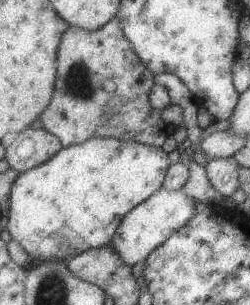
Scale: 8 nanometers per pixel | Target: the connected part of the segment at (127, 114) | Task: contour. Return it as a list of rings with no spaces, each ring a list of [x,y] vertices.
[[[113,17],[113,20],[94,31],[68,26],[63,33],[58,56],[55,92],[40,119],[44,128],[57,136],[64,147],[95,137],[113,137],[120,141],[161,147],[175,131],[174,126],[169,126],[163,120],[162,112],[151,106],[148,96],[155,83],[155,74],[143,64],[131,42],[127,40],[119,17]]]

